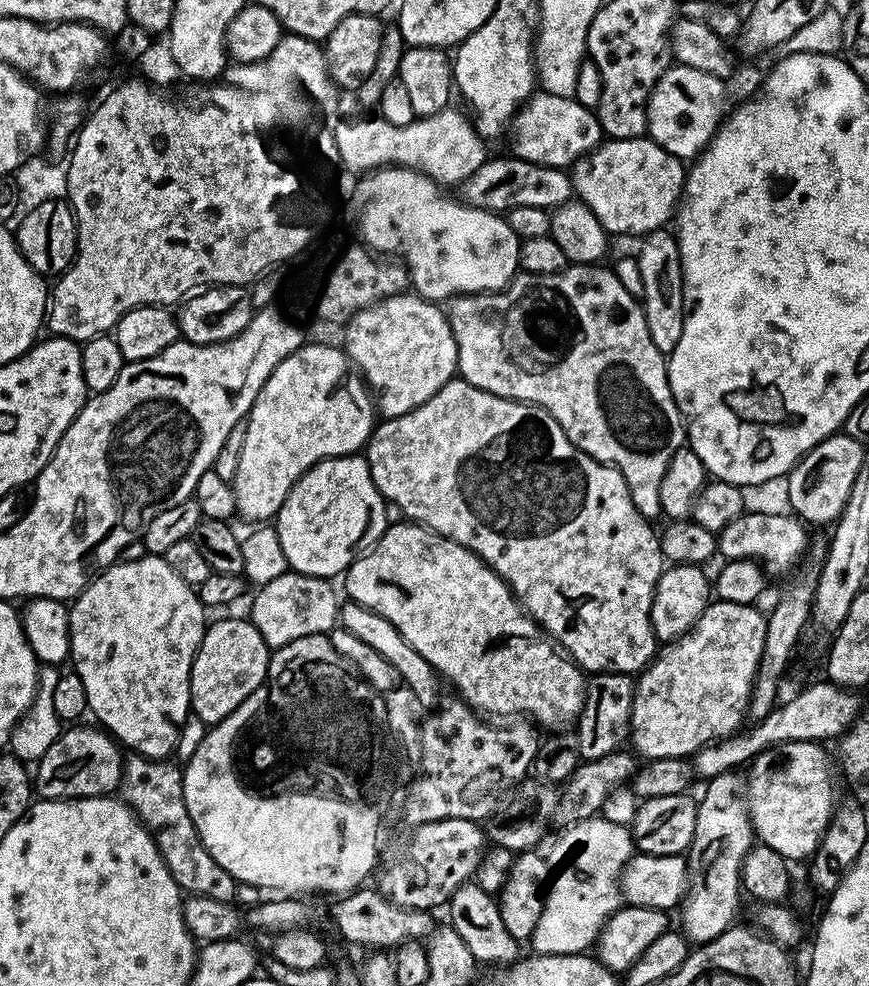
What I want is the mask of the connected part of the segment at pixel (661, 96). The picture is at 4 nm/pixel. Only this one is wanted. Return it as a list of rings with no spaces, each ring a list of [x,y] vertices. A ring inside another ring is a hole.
[[[685,64],[669,66],[652,87],[648,99],[647,135],[672,156],[685,162],[695,160],[712,141],[712,135],[726,115],[724,88],[725,81],[714,78],[714,74],[694,70]]]

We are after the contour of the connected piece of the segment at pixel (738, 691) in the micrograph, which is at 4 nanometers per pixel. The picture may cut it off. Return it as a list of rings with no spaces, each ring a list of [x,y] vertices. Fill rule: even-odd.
[[[713,599],[703,614],[688,627],[688,631],[677,640],[667,641],[653,656],[647,668],[635,677],[636,689],[628,731],[630,744],[631,740],[633,744],[631,747],[641,757],[644,755],[645,761],[675,756],[688,758],[707,744],[741,731],[756,671],[766,646],[766,616],[758,609],[751,604]]]

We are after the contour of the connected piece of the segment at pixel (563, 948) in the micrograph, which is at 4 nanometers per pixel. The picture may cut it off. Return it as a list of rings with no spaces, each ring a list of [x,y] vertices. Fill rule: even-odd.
[[[603,818],[583,820],[561,832],[564,833],[553,846],[551,859],[564,861],[551,877],[542,918],[538,918],[530,941],[531,951],[541,956],[587,953],[595,945],[604,923],[622,907],[620,874],[634,855],[631,831]]]

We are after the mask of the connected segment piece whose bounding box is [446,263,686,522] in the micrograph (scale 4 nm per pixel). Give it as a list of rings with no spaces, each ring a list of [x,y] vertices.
[[[603,263],[598,264],[573,264],[561,272],[554,274],[530,274],[521,271],[513,276],[508,287],[498,292],[477,292],[475,294],[457,294],[447,301],[446,315],[448,325],[454,334],[456,343],[456,366],[459,375],[467,384],[478,386],[478,390],[486,390],[495,396],[501,396],[507,400],[521,400],[524,404],[536,404],[542,410],[546,410],[562,426],[566,438],[578,446],[590,458],[594,458],[603,464],[611,464],[626,478],[626,486],[630,490],[630,498],[634,506],[644,515],[645,520],[655,521],[655,516],[661,515],[660,499],[658,498],[658,486],[662,482],[662,474],[666,472],[666,466],[670,464],[670,458],[679,448],[686,444],[686,421],[680,415],[678,406],[672,401],[672,391],[668,381],[668,362],[665,353],[654,346],[654,338],[650,338],[648,323],[644,317],[643,303],[637,297],[626,291],[626,286],[618,282],[615,271],[611,267],[604,268]]]

